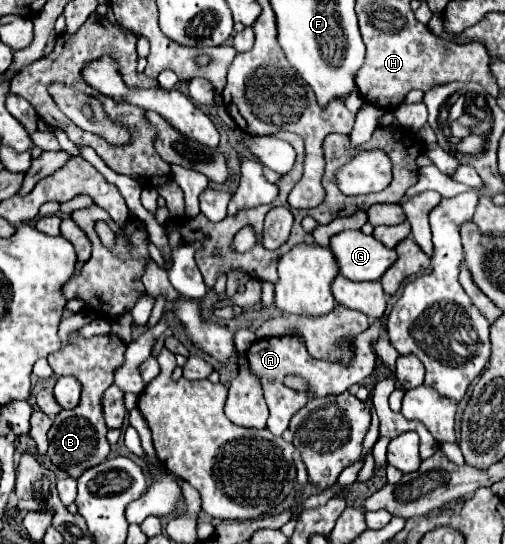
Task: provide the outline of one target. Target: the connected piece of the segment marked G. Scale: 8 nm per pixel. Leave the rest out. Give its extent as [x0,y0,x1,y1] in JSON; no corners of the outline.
[330,230,396,282]

